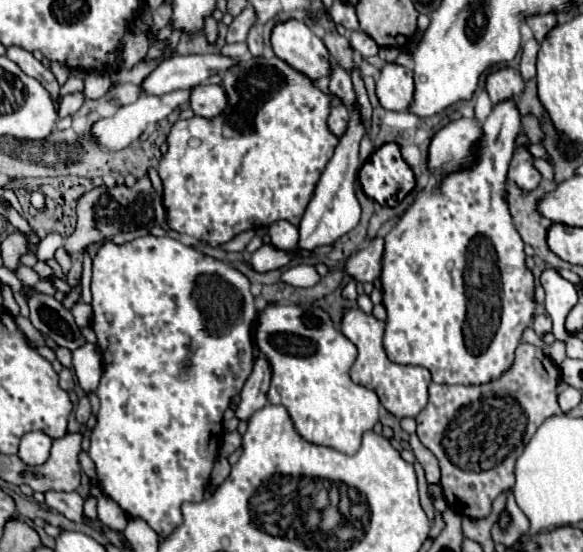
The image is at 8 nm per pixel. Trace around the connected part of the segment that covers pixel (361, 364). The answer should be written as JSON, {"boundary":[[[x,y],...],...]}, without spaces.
{"boundary":[[[359,307],[345,309],[341,319],[341,333],[357,347],[359,355],[351,367],[351,381],[365,385],[367,389],[379,395],[381,405],[391,411],[395,417],[415,417],[429,399],[427,387],[431,383],[431,373],[419,365],[399,365],[387,359],[383,349],[383,329],[385,321],[379,321],[375,315],[363,313]]]}

